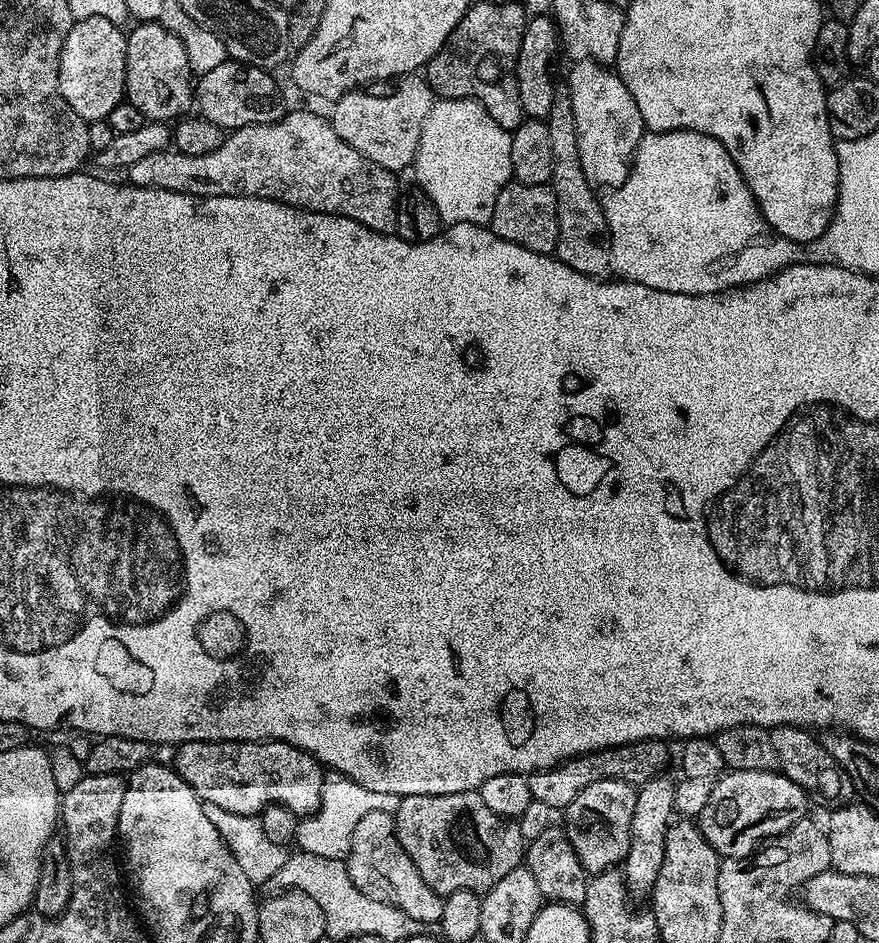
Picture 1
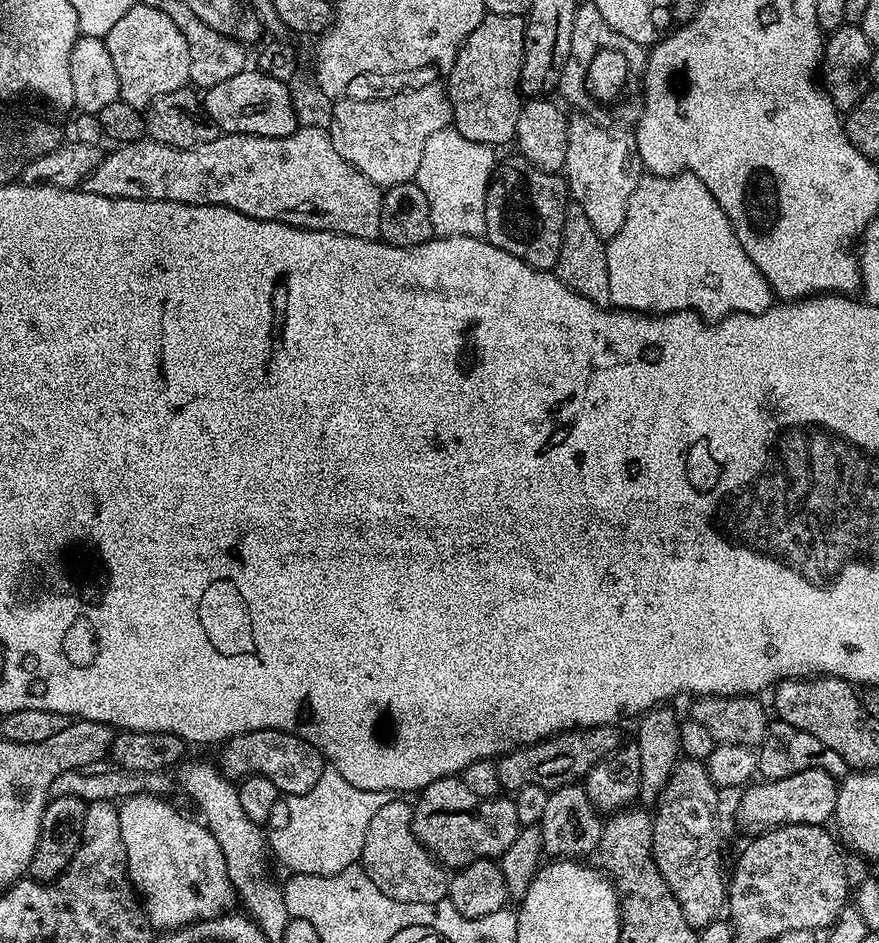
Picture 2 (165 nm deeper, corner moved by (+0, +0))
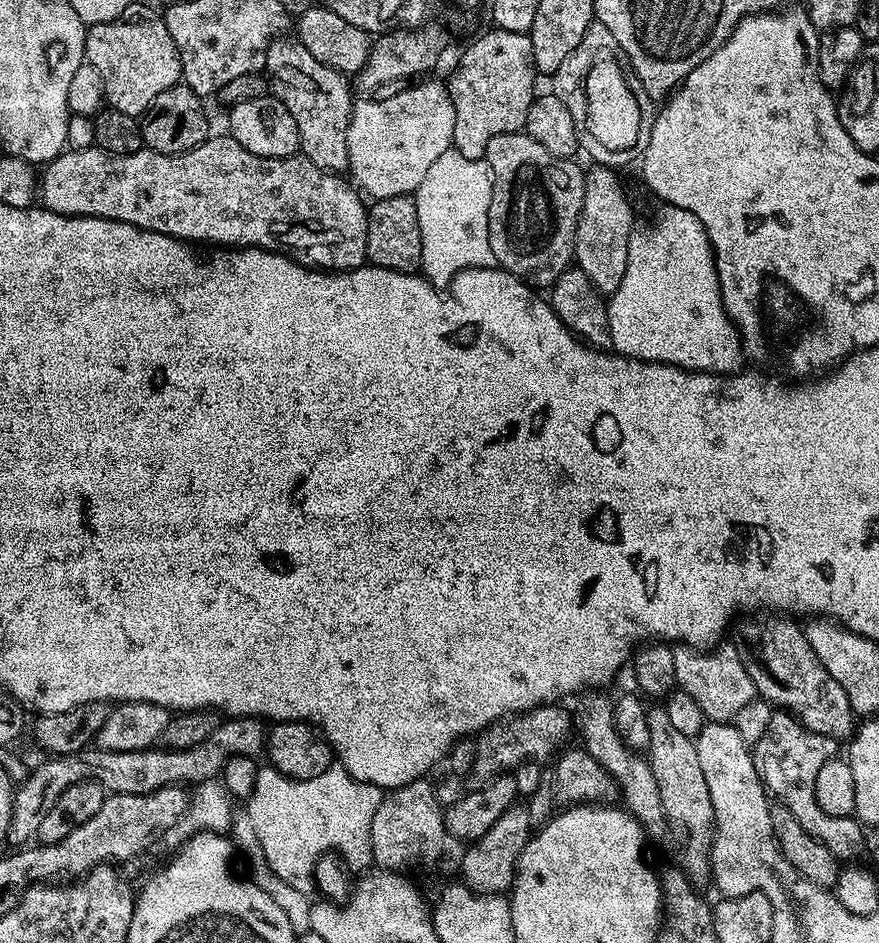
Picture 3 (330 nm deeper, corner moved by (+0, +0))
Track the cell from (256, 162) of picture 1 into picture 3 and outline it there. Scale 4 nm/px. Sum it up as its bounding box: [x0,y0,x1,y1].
[38,134,368,272]

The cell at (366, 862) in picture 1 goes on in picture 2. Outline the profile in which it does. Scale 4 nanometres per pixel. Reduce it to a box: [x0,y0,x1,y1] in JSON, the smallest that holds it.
[359,798,449,903]

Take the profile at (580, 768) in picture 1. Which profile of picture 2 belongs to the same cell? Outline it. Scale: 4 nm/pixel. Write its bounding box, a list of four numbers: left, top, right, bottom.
[495,724,620,790]

